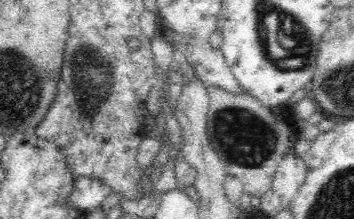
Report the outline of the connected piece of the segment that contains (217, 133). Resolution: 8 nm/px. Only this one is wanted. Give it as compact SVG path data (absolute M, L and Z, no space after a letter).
M211 85L208 87L209 98L211 98L211 105L209 105L209 113L207 113L207 133L209 136L209 141L213 144L213 148L215 148L215 152L217 152L217 156L221 158L223 162L223 166L227 170L229 175L237 177L237 179L243 182L244 193L250 195L251 197L263 197L263 194L266 191L269 191L272 186L272 181L275 173L277 173L277 167L281 163L281 160L285 155L287 155L287 151L291 149L291 143L295 141L292 132L288 128L285 121L282 119L278 119L277 115L271 111L271 108L265 107L257 98L253 96L246 95L243 93L230 93L221 87L217 87L215 85Z

